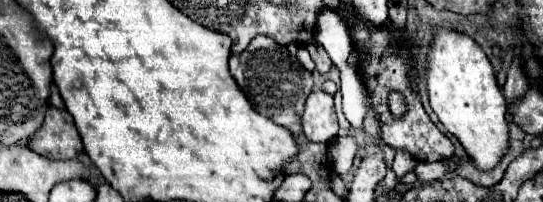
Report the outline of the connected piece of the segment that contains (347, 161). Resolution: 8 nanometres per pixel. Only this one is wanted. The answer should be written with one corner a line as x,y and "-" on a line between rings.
338,136
328,144
328,150
330,150
332,164
334,164
334,172
338,172
340,176
348,174
352,168
352,160
356,156
358,144
348,136

